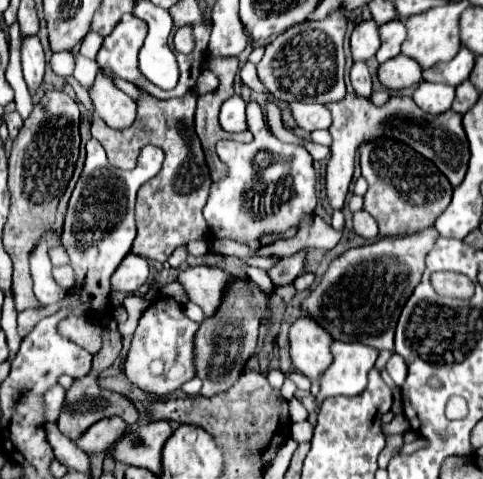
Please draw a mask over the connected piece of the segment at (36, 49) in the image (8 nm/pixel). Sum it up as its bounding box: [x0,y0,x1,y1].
[22,35,46,93]

